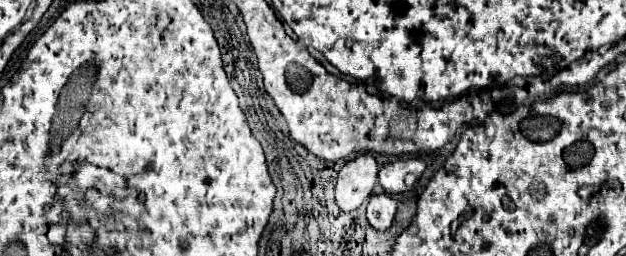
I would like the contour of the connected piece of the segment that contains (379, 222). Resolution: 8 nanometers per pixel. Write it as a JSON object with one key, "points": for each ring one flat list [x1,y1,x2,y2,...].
{"points":[[375,195,375,197,371,197,371,201,367,205,367,219,369,219,373,229,387,231,393,223,395,211,397,211,397,203,395,203,393,197]]}

